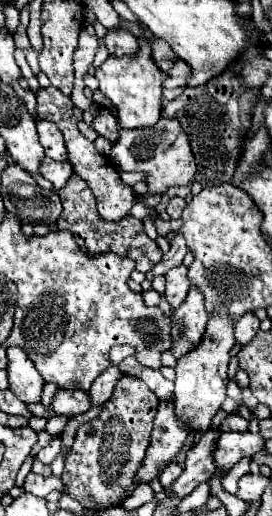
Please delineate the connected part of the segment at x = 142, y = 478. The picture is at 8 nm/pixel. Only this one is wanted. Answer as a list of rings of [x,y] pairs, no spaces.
[[[160,401],[158,413],[154,419],[154,431],[152,431],[150,447],[146,451],[144,463],[136,471],[134,485],[130,489],[126,489],[126,495],[132,495],[136,485],[150,483],[156,477],[160,477],[164,467],[180,453],[192,427],[188,427],[188,423],[182,423],[176,417],[178,415],[176,415],[174,403],[172,401]]]

